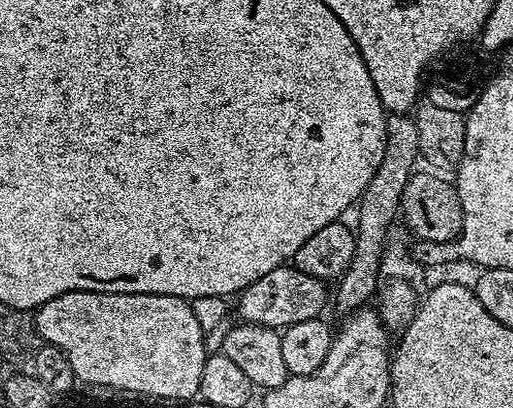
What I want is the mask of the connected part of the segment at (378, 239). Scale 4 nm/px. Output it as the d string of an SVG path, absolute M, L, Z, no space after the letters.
M387 113L387 130L385 131L385 155L381 155L381 167L377 167L377 175L369 179L369 187L360 195L357 202L359 222L354 222L355 254L343 276L338 278L339 290L334 290L333 303L339 315L350 315L364 308L376 296L381 263L386 237L391 225L396 224L400 216L402 192L406 181L416 172L415 161L420 160L419 148L421 142L417 139L417 123L414 116L407 113Z

